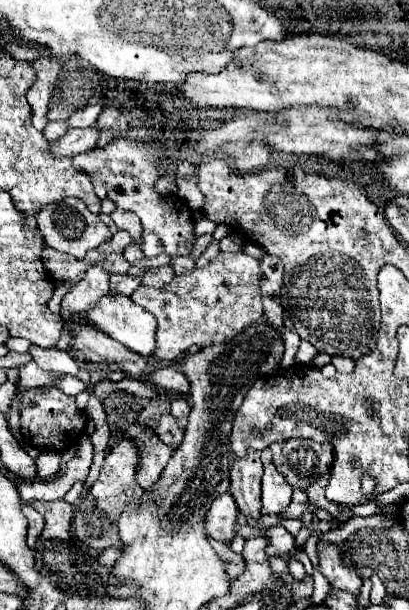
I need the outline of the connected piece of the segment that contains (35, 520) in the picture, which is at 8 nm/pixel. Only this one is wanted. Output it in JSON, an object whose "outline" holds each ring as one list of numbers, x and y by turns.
{"outline":[[23,505,23,513,29,519,29,529,27,529,27,545,33,547,37,537,43,531,43,515,39,511,35,511,31,505]]}

